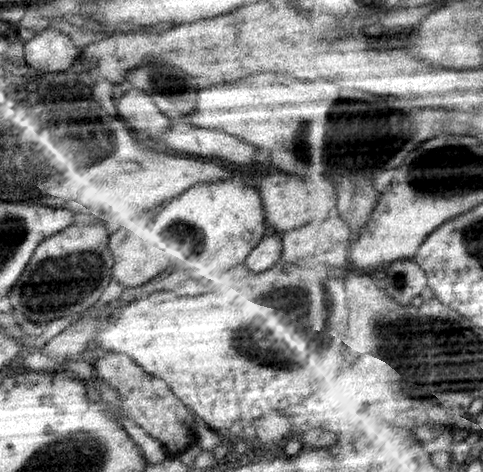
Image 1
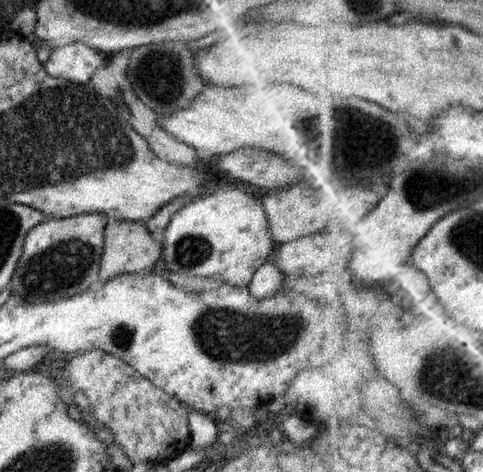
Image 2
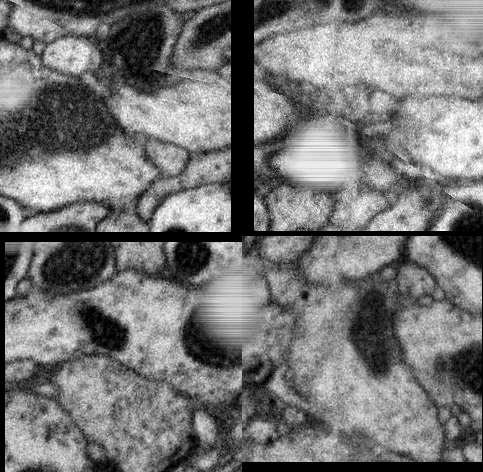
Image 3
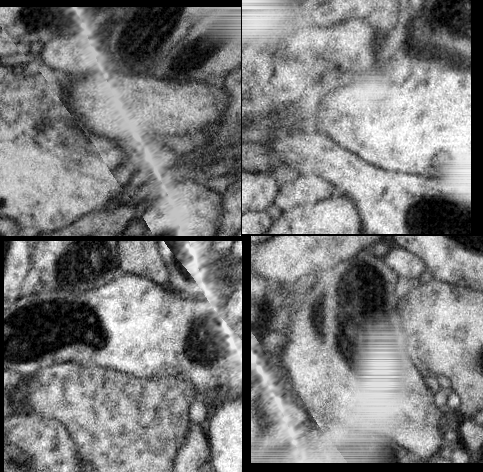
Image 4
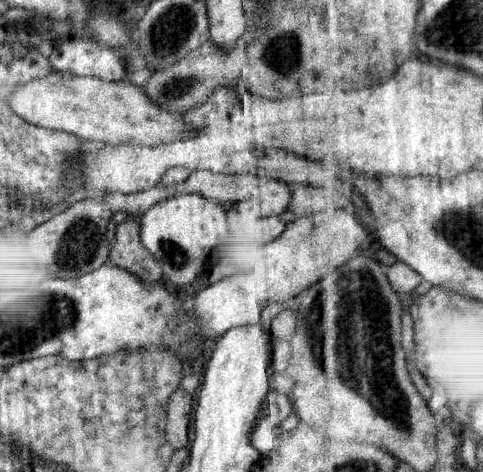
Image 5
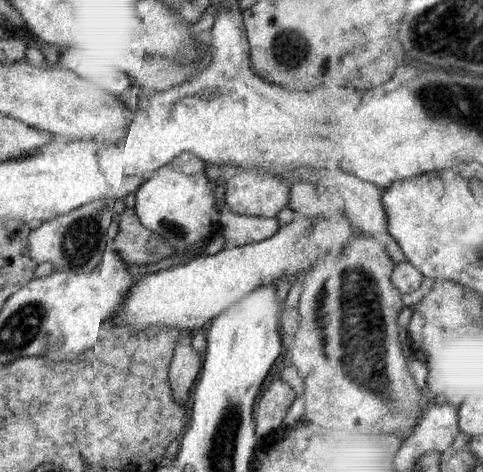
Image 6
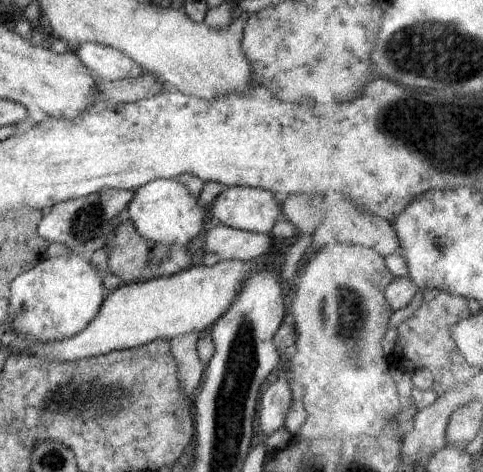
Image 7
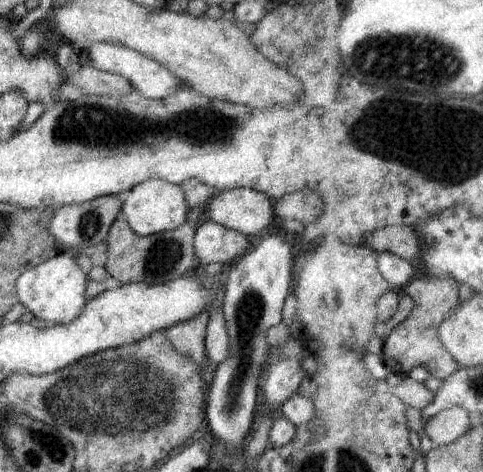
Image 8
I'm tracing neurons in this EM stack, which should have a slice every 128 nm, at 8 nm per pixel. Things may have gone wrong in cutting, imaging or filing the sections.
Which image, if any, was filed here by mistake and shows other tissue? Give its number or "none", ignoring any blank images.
none

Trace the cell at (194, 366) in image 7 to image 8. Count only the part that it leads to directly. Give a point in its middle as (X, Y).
(188, 338)

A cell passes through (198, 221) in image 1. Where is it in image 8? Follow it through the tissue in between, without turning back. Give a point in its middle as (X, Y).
(156, 206)

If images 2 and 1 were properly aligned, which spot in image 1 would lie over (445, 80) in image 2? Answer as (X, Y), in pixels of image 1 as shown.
(434, 74)

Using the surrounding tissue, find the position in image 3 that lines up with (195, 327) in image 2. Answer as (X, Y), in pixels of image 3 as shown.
(204, 333)

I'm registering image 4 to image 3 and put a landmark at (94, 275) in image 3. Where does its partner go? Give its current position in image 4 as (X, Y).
(95, 283)

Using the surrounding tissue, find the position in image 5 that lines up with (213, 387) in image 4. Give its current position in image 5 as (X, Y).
(201, 379)

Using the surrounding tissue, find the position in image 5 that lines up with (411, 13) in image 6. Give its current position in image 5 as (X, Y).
(408, 16)

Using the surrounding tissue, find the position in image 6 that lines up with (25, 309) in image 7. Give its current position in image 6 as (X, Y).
(23, 322)

